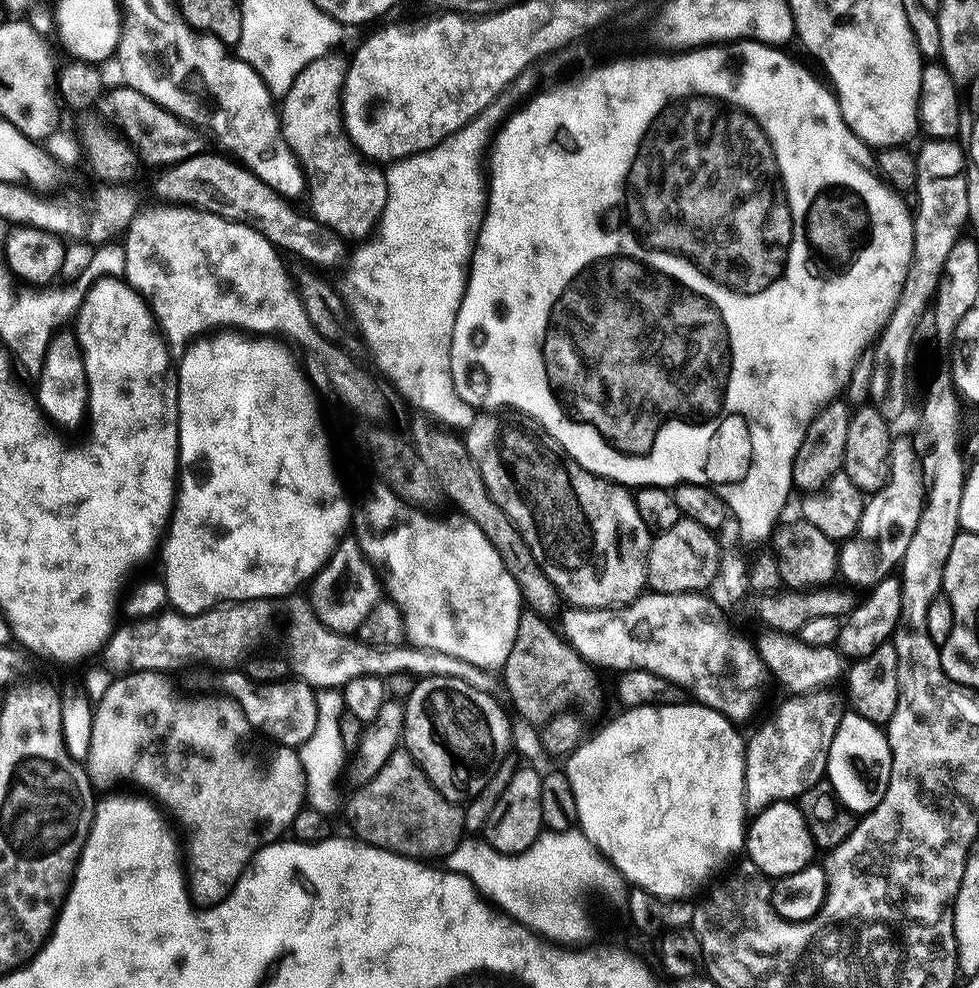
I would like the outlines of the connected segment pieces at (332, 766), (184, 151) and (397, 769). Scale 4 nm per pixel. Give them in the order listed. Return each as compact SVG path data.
M321 688L316 692L316 709L318 710L318 722L314 726L314 734L310 734L310 738L306 738L306 742L299 745L300 762L304 771L304 795L306 797L307 807L318 810L325 814L333 814L332 812L341 811L342 796L340 800L340 771L345 771L346 755L342 746L341 731L338 730L339 718L345 712L343 691L335 688Z
M127 86L119 87L112 89L109 87L100 96L98 107L100 106L101 114L117 128L115 131L131 144L132 151L143 163L145 160L148 164L156 164L155 166L177 164L202 151L199 140L201 137L193 125L178 119L174 113L167 112L165 108L146 98L146 94Z
M398 750L394 754L390 754L386 766L382 766L382 770L378 770L378 774L374 774L374 778L370 778L355 790L357 792L349 800L347 797L346 812L348 808L348 816L352 819L352 828L356 831L353 833L365 844L372 844L375 848L381 848L399 856L447 858L465 835L464 813L461 805L454 803L453 800L447 800L428 781L426 774L416 764L416 759L406 750Z

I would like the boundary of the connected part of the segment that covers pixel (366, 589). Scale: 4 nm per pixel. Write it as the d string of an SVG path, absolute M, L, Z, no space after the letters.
M344 538L337 543L332 555L312 577L311 588L310 603L316 617L330 630L345 634L359 633L362 622L366 622L366 614L382 599L381 577L372 561L365 558L355 538Z

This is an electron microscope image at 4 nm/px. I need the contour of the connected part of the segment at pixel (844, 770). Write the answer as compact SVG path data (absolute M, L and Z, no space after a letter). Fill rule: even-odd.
M851 710L845 711L838 722L838 730L834 734L834 742L830 742L830 754L828 755L827 783L832 785L832 792L841 805L853 814L863 814L874 810L878 802L882 802L882 794L886 794L886 786L890 786L890 746L885 729L879 724L862 718Z

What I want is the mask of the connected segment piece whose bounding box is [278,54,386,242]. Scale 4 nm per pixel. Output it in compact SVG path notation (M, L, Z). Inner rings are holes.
M329 54L310 62L310 66L306 66L306 70L302 70L298 78L294 78L294 86L290 86L290 90L283 96L278 111L284 140L291 146L292 152L310 179L311 215L319 224L324 224L339 236L343 236L345 241L364 242L377 231L380 215L384 213L386 178L373 161L365 160L361 156L360 151L352 144L348 131L344 129L344 116L340 113L340 91L344 88L345 71L345 61L340 61L336 54Z

